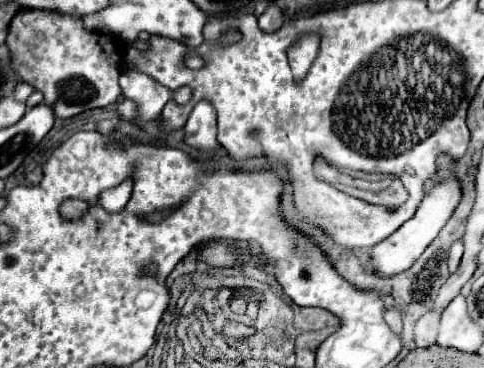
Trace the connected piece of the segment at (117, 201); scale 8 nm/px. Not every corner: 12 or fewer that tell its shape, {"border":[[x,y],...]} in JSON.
{"border":[[124,179],[118,187],[100,195],[106,211],[120,211],[128,203],[134,179]]}

